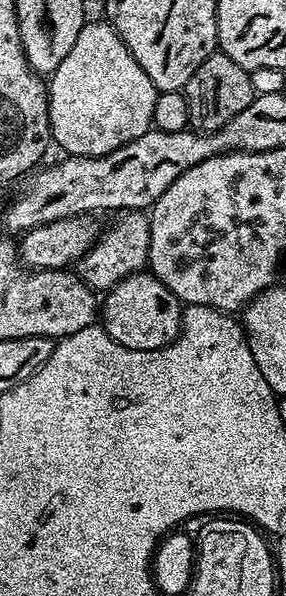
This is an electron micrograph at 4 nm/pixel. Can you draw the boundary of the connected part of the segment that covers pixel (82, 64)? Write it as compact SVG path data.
M86 20L83 31L79 31L79 39L64 57L63 63L48 78L49 91L49 132L54 146L58 145L62 154L71 157L98 157L107 155L143 135L152 126L153 112L157 88L151 79L147 79L147 71L135 63L135 55L127 51L123 39L113 30L108 20Z

